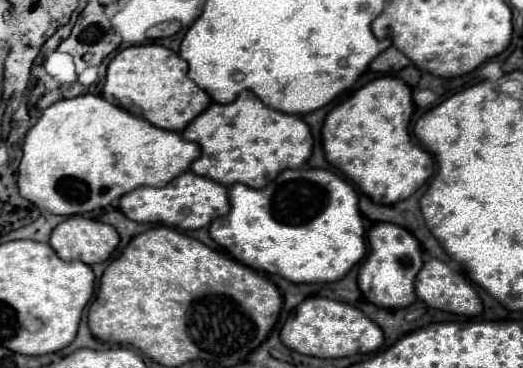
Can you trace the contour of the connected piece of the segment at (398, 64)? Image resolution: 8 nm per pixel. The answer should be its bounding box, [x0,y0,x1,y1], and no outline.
[371,47,409,75]

